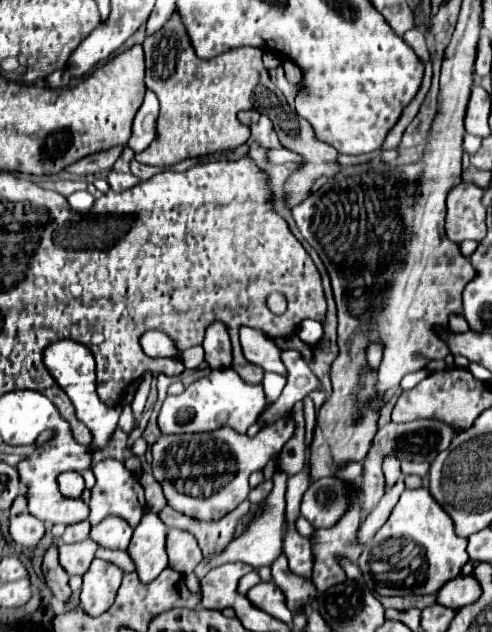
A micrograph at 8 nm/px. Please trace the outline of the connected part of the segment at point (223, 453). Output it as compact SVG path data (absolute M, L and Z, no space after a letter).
M285 416L259 430L253 438L223 426L205 434L161 434L153 446L153 476L163 486L169 506L199 520L217 520L237 508L249 494L249 476L263 470L267 460L277 454L293 436L295 422Z

